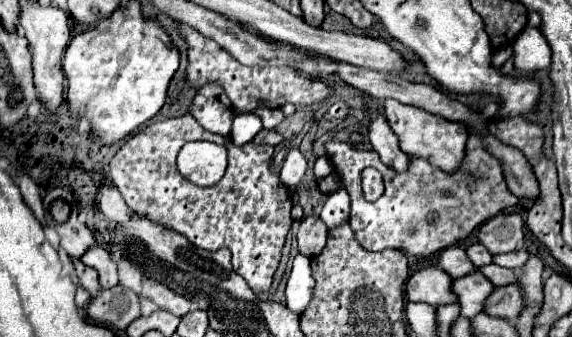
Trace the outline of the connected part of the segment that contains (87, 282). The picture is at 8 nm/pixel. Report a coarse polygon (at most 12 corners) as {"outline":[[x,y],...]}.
{"outline":[[73,259],[79,283],[95,297],[97,271]]}

